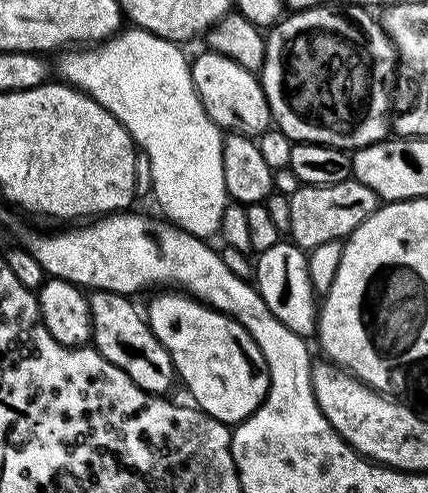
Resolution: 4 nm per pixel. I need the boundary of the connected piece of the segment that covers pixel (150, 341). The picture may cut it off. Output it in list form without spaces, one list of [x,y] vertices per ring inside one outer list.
[[[94,290],[87,299],[93,321],[91,342],[95,349],[111,364],[115,364],[115,368],[127,372],[139,389],[158,396],[168,395],[173,382],[175,386],[173,361],[155,332],[151,332],[146,315],[137,311],[133,303],[136,301],[132,297],[106,290]]]

